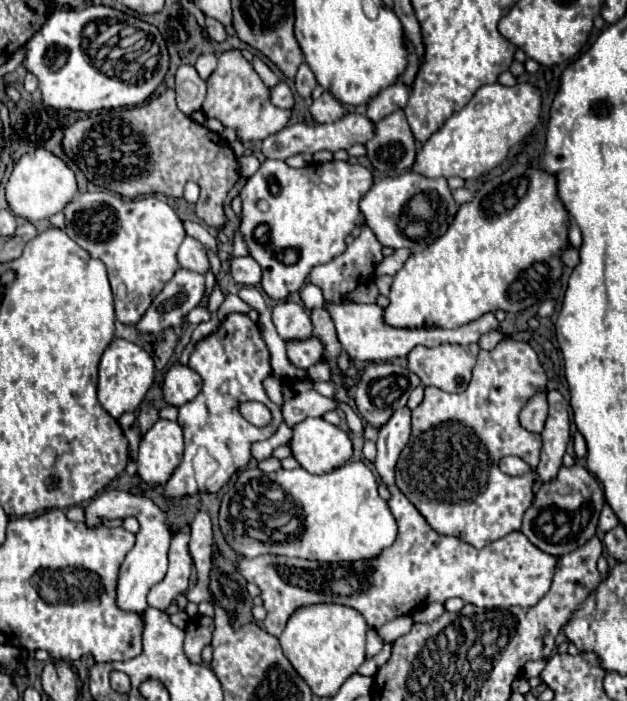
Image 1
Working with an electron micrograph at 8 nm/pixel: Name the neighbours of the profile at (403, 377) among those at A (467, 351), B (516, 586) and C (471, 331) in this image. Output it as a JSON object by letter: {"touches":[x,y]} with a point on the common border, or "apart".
{"A":{"touches":[415,372]},"B":{"touches":[390,416]},"C":{"touches":[384,360]}}

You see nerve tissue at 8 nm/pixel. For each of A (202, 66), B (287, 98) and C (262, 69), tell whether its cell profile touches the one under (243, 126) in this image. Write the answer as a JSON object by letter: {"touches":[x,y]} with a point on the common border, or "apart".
{"A":{"touches":[215,69]},"B":{"touches":[276,105]},"C":{"touches":[258,76]}}

